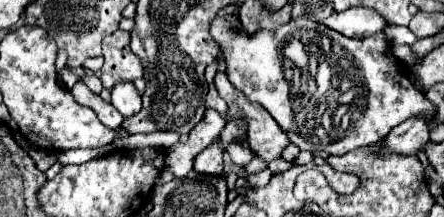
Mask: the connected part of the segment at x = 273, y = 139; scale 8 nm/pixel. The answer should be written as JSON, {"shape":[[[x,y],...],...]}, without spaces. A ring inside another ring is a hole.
{"shape":[[[217,72],[215,86],[221,98],[227,102],[225,120],[245,120],[249,146],[259,158],[271,162],[281,156],[283,148],[289,144],[287,134],[279,130],[273,116],[257,102],[249,102],[241,90],[237,90],[223,72]]]}

